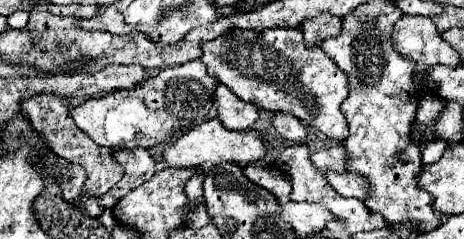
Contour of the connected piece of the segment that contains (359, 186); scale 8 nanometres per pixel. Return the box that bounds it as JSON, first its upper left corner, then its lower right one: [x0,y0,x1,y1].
[326,173,368,201]

